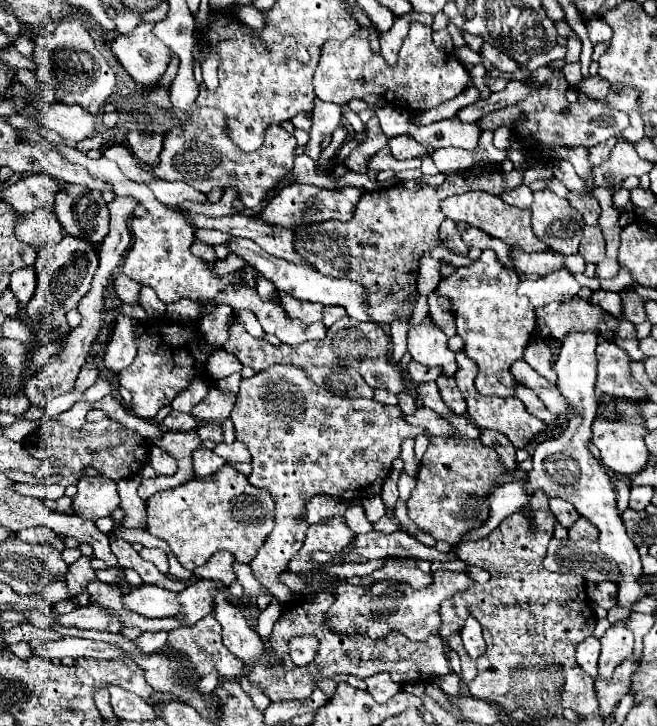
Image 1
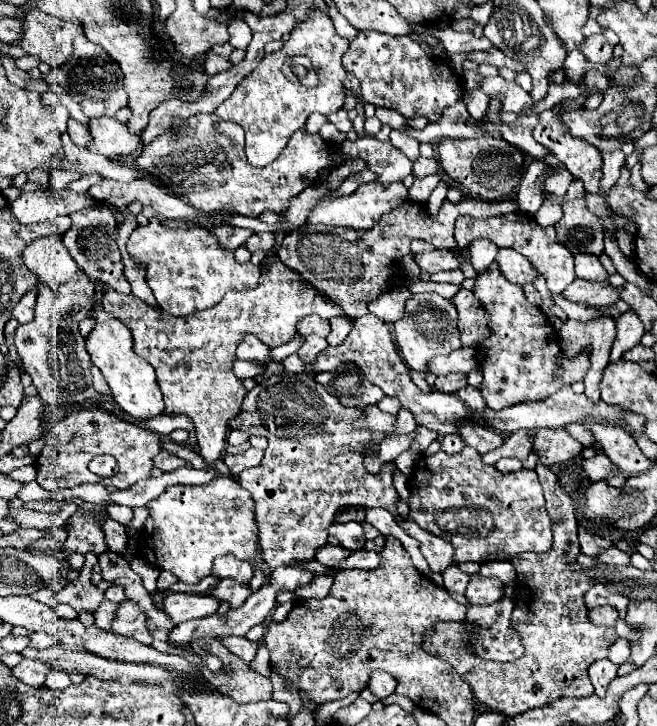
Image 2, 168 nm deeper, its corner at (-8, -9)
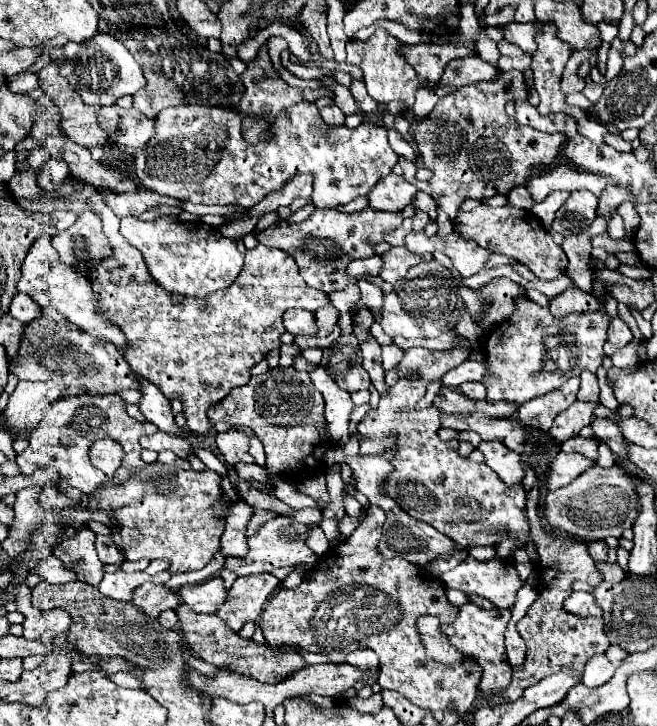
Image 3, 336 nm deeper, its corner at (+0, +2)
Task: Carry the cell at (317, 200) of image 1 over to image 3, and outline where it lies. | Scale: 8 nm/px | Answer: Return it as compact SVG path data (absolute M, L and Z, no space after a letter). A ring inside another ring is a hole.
M387 175L379 185L369 193L369 207L379 211L399 211L411 203L411 197L417 193L401 175Z

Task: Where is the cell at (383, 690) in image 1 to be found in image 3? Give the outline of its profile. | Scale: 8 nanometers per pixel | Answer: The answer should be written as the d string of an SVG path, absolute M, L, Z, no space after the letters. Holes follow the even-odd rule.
M357 649L345 655L345 663L355 665L357 669L363 671L377 671L379 669L379 659L371 649Z

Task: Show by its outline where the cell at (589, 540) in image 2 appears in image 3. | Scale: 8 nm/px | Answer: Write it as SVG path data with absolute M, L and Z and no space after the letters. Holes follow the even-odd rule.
M587 541L587 551L595 561L607 561L609 547L607 547L605 541L591 541L591 543Z

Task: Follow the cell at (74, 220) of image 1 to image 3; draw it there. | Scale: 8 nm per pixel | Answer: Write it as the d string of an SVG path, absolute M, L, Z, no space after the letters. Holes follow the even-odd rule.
M93 211L79 213L77 221L69 229L53 237L53 247L71 267L79 267L83 263L95 265L113 253L109 239L103 235L101 219Z

